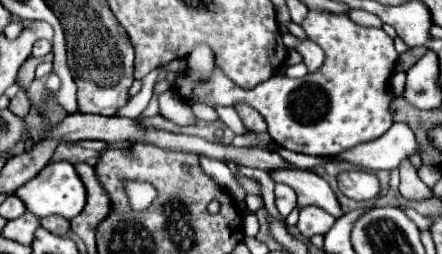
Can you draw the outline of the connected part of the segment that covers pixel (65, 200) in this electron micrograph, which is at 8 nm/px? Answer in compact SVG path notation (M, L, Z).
M52 162L48 164L40 174L36 174L30 182L26 182L24 186L20 186L16 190L16 196L26 202L26 210L30 210L34 216L44 218L44 216L64 216L68 220L72 220L74 216L78 216L86 204L86 190L74 170L74 166L70 162Z

